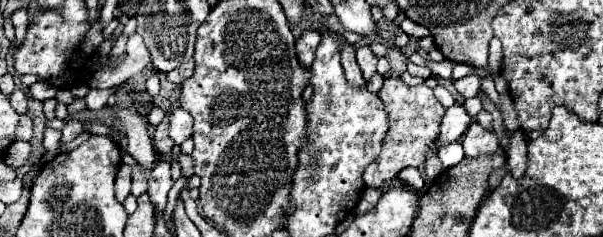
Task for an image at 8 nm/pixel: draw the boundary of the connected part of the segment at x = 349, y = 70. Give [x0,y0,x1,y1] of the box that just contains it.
[342,44,366,88]

